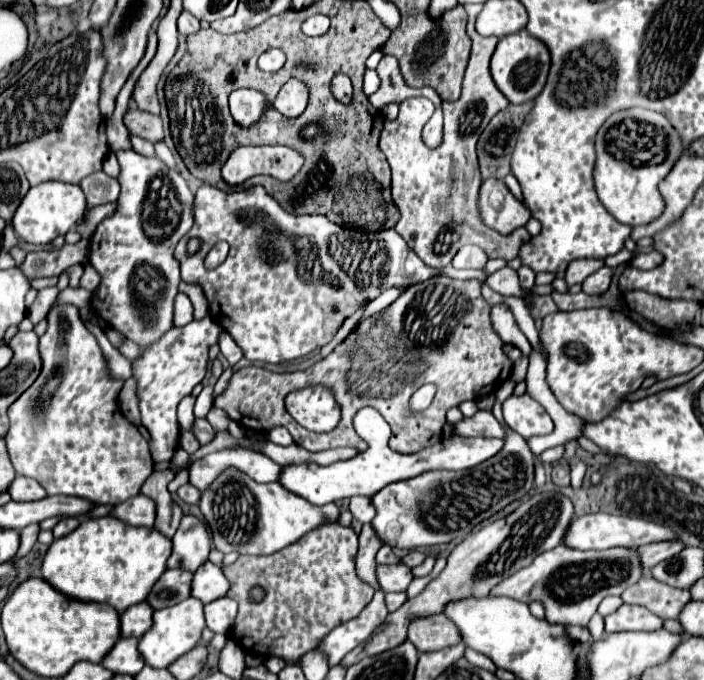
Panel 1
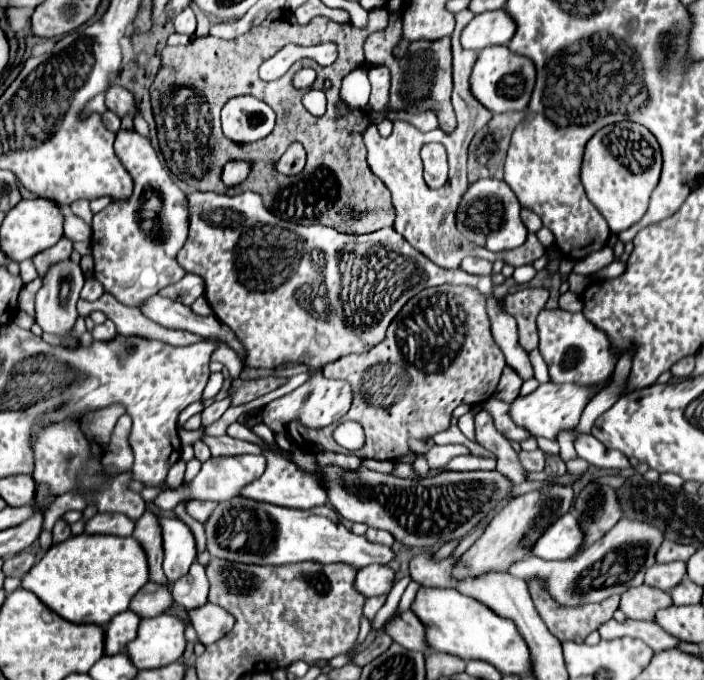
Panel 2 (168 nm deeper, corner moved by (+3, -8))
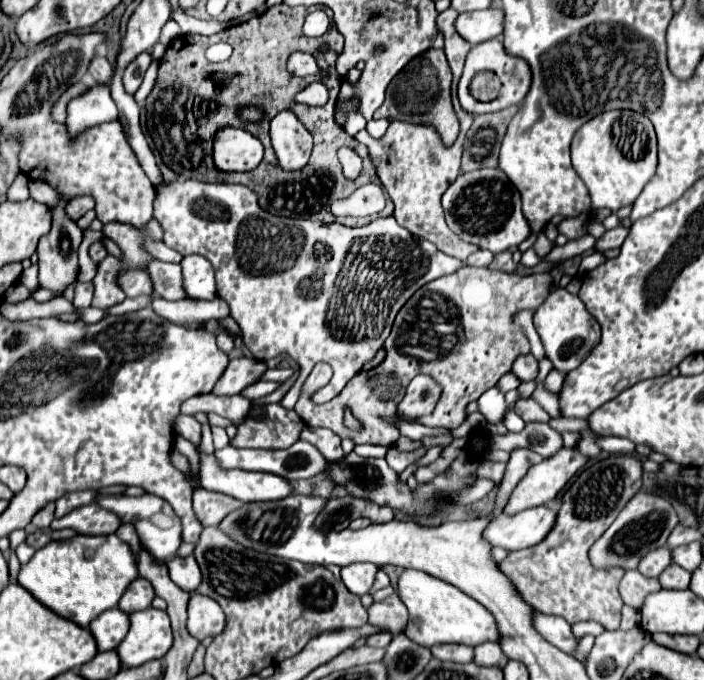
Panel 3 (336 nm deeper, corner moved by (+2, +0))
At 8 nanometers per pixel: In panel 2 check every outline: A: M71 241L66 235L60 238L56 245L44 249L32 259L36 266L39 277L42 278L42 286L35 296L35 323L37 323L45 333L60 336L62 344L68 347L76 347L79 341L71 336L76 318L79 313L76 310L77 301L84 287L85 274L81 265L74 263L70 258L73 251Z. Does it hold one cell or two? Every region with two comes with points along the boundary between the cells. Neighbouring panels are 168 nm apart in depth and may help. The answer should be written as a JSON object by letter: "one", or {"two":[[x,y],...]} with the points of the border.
{"A":{"two":[[69,258],[54,263],[43,275],[43,278]]}}

